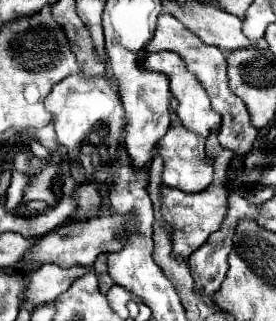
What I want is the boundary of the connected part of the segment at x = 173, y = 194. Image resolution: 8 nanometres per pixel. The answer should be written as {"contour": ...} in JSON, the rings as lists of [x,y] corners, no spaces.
{"contour":[[[210,131],[208,139],[206,139],[206,151],[216,161],[214,183],[206,191],[200,191],[198,195],[184,195],[180,191],[162,187],[162,209],[164,209],[164,215],[166,215],[166,223],[170,223],[170,227],[172,227],[174,255],[182,255],[184,259],[188,259],[190,253],[194,253],[200,245],[204,245],[208,241],[208,237],[214,231],[220,229],[220,225],[226,217],[226,211],[228,211],[228,189],[226,189],[226,185],[230,181],[230,165],[236,159],[236,153],[218,143],[216,131]]]}

